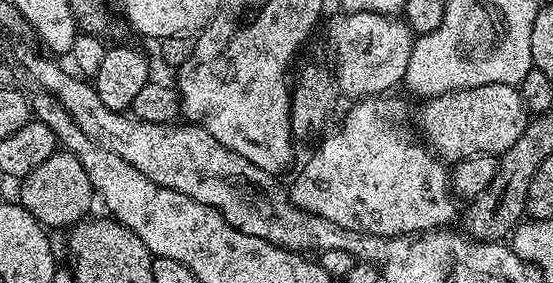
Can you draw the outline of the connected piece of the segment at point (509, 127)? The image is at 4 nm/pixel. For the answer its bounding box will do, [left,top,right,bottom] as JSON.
[415,84,531,161]

